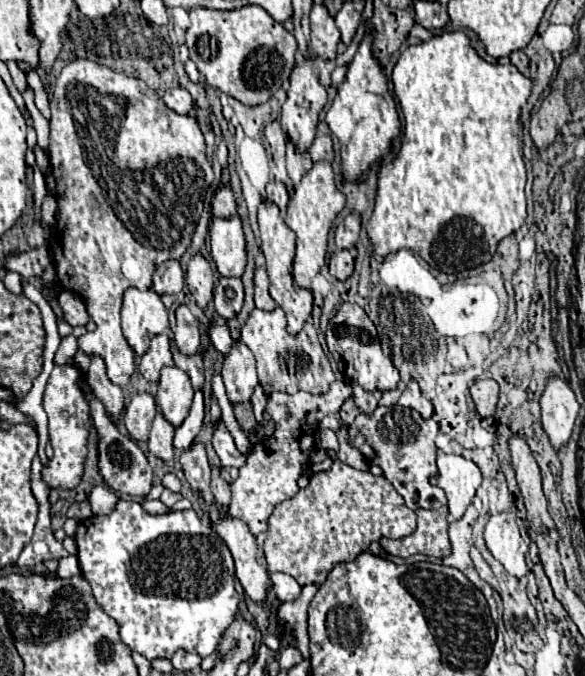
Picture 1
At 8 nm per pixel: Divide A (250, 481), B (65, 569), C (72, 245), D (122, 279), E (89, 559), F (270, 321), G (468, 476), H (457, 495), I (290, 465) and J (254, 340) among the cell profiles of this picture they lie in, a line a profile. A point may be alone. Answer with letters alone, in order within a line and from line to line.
A I
B
C D
E
F J
G H

